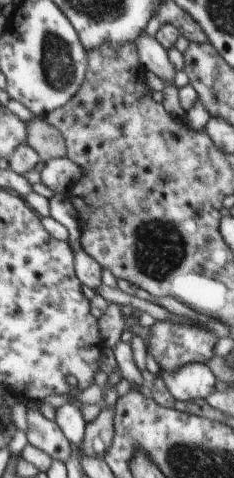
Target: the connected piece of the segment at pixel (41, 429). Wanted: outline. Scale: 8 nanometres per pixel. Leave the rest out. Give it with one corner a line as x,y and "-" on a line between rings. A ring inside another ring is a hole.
27,409
28,443
45,451
54,460
64,461
76,453
71,441
64,435
61,427
55,421
42,416
40,411

